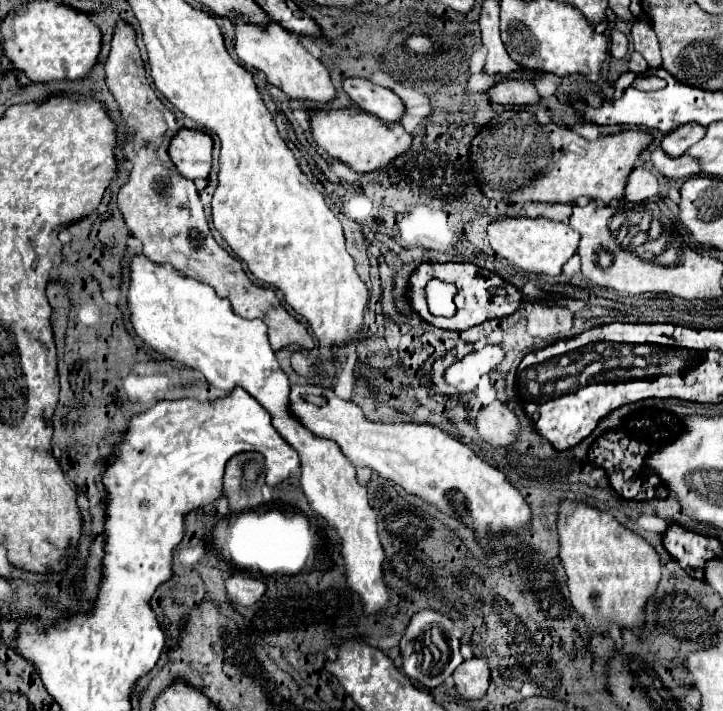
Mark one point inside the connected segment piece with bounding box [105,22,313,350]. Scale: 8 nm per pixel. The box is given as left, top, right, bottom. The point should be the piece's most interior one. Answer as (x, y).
(160, 207)

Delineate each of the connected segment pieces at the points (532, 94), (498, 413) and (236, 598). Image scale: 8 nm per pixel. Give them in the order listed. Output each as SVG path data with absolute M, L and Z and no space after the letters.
M499 82L493 88L487 90L489 100L497 104L511 104L511 106L521 106L521 104L533 104L539 100L539 94L533 84L521 84L521 82Z
M491 402L483 406L475 416L475 428L483 442L491 446L509 446L515 442L519 422L503 402Z
M233 574L227 580L227 596L237 606L253 606L265 594L265 582L247 574Z

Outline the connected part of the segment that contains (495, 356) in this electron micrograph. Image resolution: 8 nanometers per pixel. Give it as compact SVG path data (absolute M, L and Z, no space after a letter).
M489 344L483 350L471 352L463 360L451 364L443 374L443 380L447 382L447 386L459 392L471 392L479 384L479 378L489 370L493 370L501 360L503 360L503 350L495 344L493 346Z

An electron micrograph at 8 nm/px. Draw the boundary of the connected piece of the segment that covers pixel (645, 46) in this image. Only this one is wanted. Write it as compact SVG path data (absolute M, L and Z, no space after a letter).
M637 18L631 24L631 38L633 38L633 48L647 60L647 64L651 68L661 66L661 56L657 50L657 38L655 38L655 32L649 26L649 22Z

